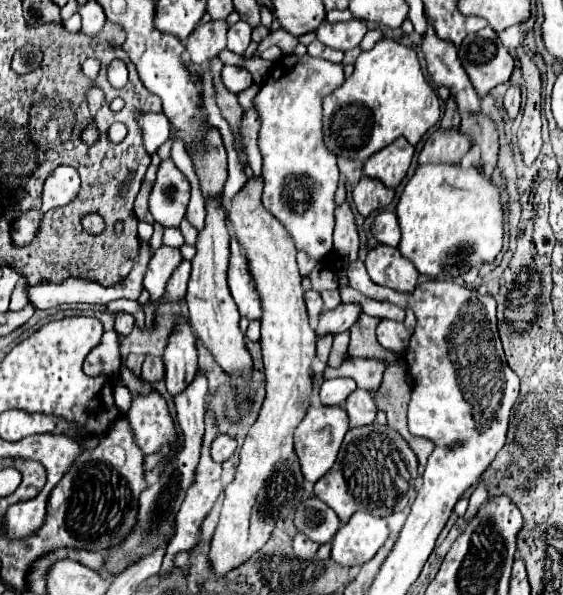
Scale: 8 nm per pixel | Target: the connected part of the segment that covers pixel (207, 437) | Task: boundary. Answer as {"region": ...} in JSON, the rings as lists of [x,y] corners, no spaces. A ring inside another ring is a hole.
{"region":[[[204,413],[204,423],[206,423],[206,429],[204,429],[204,441],[202,441],[202,451],[200,451],[200,465],[196,467],[196,481],[192,483],[192,489],[188,489],[188,497],[184,499],[184,505],[178,513],[178,525],[176,525],[176,535],[172,539],[172,543],[168,545],[168,551],[166,551],[166,557],[164,557],[164,563],[162,563],[162,569],[160,569],[160,575],[168,575],[172,571],[172,557],[174,553],[178,551],[190,551],[196,541],[198,541],[198,531],[200,531],[200,525],[202,521],[206,519],[206,515],[212,511],[220,491],[222,491],[222,481],[220,481],[220,465],[212,461],[212,457],[208,457],[208,445],[212,445],[212,441],[216,439],[216,423],[212,421],[212,413]]]}

